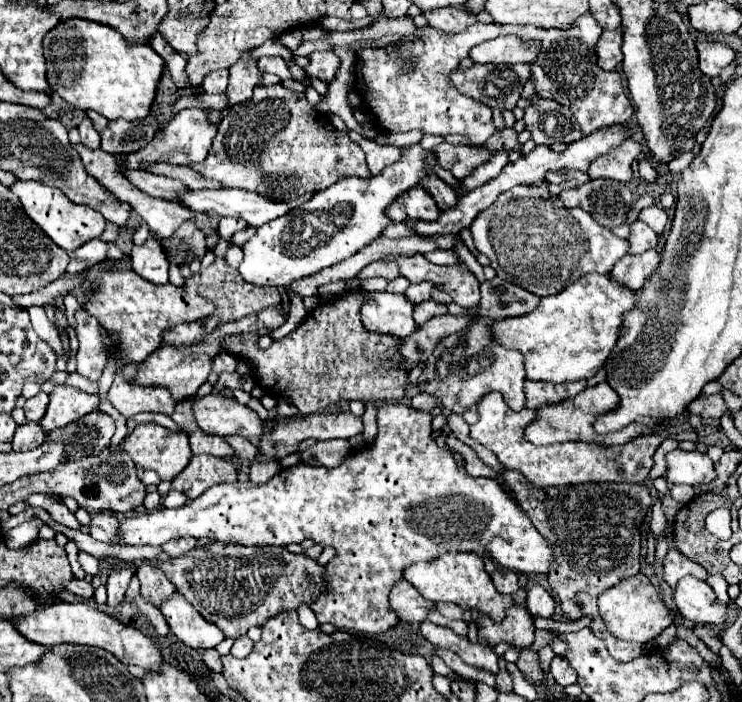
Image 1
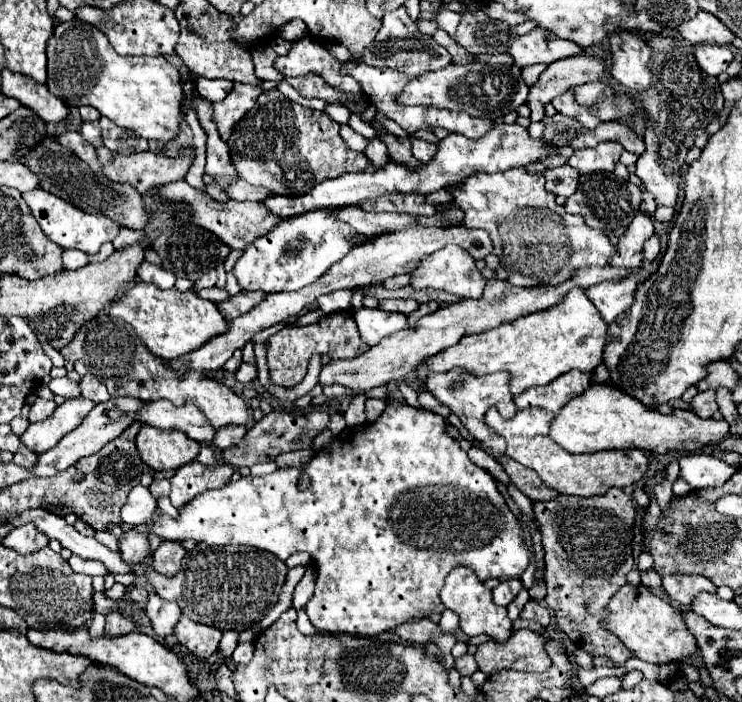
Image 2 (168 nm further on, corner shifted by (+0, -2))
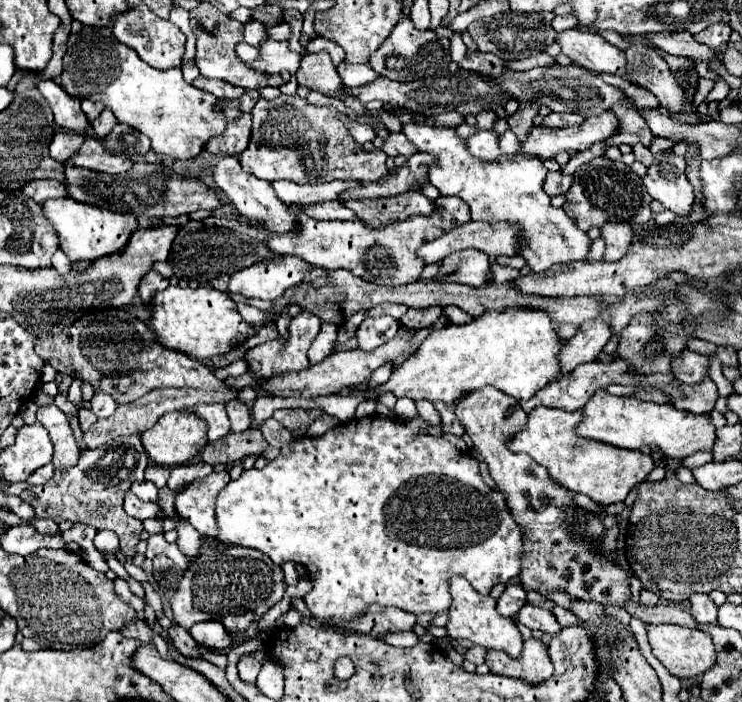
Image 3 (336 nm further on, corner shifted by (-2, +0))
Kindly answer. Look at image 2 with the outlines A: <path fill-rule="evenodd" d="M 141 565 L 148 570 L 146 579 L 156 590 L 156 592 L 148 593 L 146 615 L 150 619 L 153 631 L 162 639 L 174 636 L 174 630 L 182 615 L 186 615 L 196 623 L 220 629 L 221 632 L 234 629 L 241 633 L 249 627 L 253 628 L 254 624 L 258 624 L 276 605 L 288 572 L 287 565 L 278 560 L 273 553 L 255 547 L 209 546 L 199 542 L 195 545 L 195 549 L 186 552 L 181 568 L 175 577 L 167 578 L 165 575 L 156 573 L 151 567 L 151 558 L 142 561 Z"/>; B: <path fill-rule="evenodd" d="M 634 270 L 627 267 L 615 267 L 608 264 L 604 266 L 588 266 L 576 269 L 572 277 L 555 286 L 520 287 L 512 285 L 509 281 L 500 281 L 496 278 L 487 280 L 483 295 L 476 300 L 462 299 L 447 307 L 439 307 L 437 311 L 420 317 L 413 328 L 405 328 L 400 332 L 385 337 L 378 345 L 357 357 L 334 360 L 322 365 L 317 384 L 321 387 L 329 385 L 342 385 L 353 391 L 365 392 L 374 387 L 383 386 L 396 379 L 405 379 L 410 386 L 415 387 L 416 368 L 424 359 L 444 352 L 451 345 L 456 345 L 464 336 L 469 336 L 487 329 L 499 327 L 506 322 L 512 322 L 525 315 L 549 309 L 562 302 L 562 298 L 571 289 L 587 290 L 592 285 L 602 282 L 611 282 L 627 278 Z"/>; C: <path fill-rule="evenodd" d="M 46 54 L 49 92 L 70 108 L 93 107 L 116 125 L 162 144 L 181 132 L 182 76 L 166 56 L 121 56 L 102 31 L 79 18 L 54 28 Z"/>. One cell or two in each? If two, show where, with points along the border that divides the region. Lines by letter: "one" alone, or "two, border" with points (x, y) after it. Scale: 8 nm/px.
A: two, border (155, 592), (162, 598), (174, 601), (182, 614)
B: one
C: one

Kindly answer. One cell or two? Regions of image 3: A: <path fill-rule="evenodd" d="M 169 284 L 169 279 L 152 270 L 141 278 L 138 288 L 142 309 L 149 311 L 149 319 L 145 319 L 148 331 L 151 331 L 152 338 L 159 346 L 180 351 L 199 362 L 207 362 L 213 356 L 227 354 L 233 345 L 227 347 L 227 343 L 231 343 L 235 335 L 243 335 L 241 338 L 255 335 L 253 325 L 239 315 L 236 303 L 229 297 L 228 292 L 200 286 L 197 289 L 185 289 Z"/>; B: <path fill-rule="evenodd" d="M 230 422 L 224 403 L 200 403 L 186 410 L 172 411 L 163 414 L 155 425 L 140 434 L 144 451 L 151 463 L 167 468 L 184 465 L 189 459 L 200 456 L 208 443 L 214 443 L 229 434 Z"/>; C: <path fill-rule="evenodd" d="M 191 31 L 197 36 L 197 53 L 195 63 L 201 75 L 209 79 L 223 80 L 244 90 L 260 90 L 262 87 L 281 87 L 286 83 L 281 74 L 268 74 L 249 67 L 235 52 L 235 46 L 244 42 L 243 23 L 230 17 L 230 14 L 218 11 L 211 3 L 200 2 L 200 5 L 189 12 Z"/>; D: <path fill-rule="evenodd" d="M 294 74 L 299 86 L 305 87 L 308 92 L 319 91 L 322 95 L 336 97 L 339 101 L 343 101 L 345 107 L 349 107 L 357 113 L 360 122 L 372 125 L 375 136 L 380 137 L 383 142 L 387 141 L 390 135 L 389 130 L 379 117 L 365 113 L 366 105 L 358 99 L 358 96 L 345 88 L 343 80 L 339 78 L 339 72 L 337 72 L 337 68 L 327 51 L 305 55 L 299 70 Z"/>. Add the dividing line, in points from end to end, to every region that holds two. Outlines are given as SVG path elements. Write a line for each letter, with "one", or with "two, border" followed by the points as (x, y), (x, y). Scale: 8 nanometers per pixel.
A: two, border (169, 286), (163, 290), (158, 290), (143, 305)
B: two, border (186, 410), (203, 421), (207, 441)
C: one
D: one

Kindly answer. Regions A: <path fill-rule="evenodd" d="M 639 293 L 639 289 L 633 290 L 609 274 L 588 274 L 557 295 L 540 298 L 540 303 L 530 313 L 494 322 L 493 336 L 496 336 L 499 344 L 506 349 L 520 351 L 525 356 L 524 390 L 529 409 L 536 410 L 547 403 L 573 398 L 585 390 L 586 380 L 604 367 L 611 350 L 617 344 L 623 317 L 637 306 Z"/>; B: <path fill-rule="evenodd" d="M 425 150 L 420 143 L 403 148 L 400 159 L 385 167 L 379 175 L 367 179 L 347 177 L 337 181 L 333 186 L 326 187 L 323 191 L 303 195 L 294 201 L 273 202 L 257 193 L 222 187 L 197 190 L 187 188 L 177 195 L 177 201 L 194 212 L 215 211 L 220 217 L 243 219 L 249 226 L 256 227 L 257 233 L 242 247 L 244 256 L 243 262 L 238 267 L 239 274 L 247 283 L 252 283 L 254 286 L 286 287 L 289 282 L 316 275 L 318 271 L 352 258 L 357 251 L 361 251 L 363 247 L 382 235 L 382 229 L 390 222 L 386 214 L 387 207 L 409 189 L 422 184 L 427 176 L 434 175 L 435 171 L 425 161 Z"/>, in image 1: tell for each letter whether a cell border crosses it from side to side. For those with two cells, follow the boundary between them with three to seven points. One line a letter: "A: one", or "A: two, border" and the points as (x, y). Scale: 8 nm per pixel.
A: two, border (526, 379), (551, 382), (585, 380)
B: two, border (312, 196), (284, 214), (264, 222), (257, 228)

